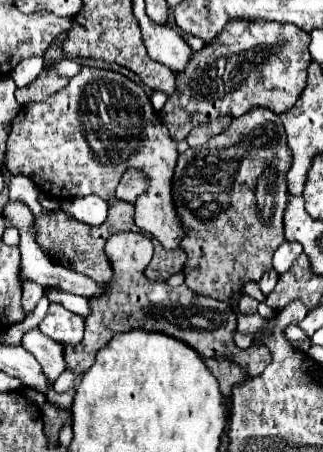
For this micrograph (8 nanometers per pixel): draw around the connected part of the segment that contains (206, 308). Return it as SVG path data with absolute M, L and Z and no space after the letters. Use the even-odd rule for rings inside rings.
M140 232L114 234L106 242L104 252L112 264L114 276L104 286L104 292L100 296L88 298L90 314L86 316L84 340L76 344L76 348L64 348L64 360L68 360L66 370L72 370L76 372L76 376L82 376L94 364L94 356L102 348L104 330L116 334L116 332L136 330L136 328L162 332L166 336L182 340L184 344L194 348L202 358L230 356L236 364L244 366L250 376L262 374L264 368L272 362L272 355L265 345L250 346L248 350L240 350L234 344L232 332L236 330L236 314L228 310L228 304L208 296L194 294L184 284L172 288L166 282L150 282L144 276L144 268L150 263L154 253L150 236L144 236Z

